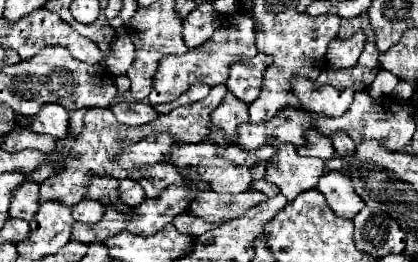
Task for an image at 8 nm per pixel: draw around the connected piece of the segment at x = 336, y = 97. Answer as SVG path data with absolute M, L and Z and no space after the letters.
M294 78L292 90L308 112L318 112L324 116L334 116L334 118L342 116L346 112L346 108L350 108L352 98L354 98L352 88L336 90L336 88L324 86L320 90L316 90L314 82L306 80L306 78Z

